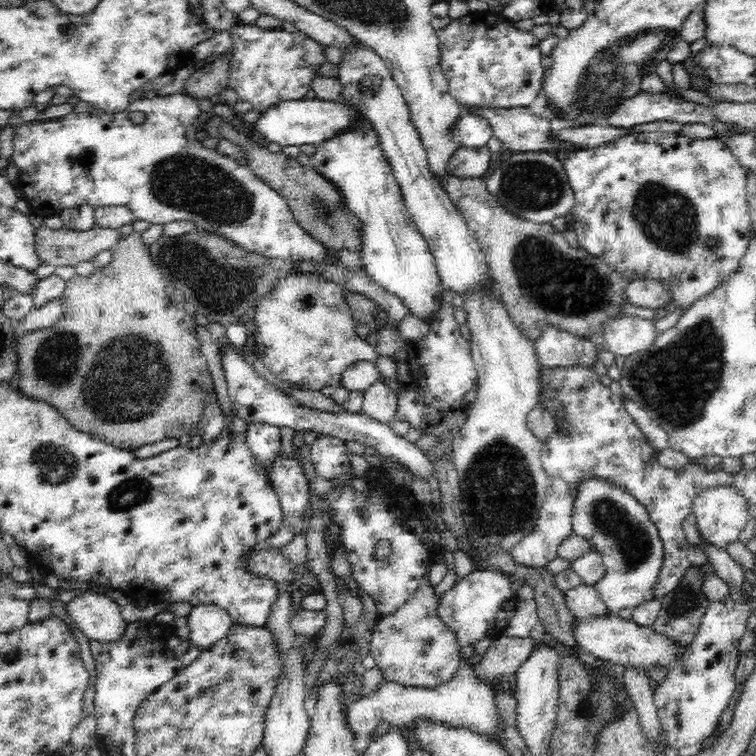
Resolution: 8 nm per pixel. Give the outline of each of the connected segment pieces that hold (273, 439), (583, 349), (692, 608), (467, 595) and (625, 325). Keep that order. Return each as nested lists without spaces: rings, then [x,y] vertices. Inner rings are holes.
[[[249,423],[246,444],[250,447],[250,453],[254,455],[254,459],[262,465],[262,469],[267,475],[267,466],[280,453],[282,445],[280,427],[270,423]]]
[[[548,325],[535,341],[535,351],[539,362],[550,368],[587,366],[593,369],[599,359],[597,346],[593,342],[555,328],[555,325]]]
[[[690,566],[688,573],[682,578],[677,588],[660,598],[660,614],[652,626],[656,633],[664,635],[682,647],[687,647],[694,640],[694,636],[702,624],[703,614],[709,606],[709,600],[701,592],[701,582],[706,575],[708,574],[704,573],[700,567]]]
[[[485,567],[458,579],[450,590],[436,599],[438,617],[457,635],[461,648],[474,645],[484,637],[494,640],[505,635],[519,601],[510,585],[512,579],[500,571]]]
[[[618,316],[602,325],[605,346],[624,358],[650,350],[659,333],[655,321],[634,316]]]

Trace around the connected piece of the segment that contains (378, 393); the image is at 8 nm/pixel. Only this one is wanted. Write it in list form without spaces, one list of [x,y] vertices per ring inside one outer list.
[[[380,377],[363,395],[362,411],[364,415],[382,424],[390,424],[398,415],[398,405],[394,391],[384,384]]]

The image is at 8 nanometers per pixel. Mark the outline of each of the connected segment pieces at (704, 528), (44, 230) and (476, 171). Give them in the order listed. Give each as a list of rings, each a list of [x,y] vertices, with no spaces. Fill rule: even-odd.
[[[718,485],[701,490],[693,500],[691,512],[695,515],[696,527],[700,531],[701,542],[713,548],[724,548],[738,541],[740,532],[744,530],[750,516],[748,514],[748,499],[742,495],[742,490],[734,485]]]
[[[46,225],[35,229],[36,254],[40,261],[54,267],[71,266],[92,261],[102,250],[112,250],[123,237],[119,229],[92,227],[87,231],[77,231],[68,227],[57,230]]]
[[[460,148],[450,158],[446,170],[459,178],[481,178],[490,169],[491,150],[480,148]]]

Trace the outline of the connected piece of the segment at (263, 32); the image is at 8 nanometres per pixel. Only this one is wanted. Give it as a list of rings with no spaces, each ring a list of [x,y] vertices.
[[[237,22],[229,28],[233,43],[231,46],[231,61],[229,66],[229,88],[234,88],[238,100],[250,102],[252,110],[264,112],[269,106],[274,106],[282,101],[304,99],[311,90],[312,79],[318,72],[320,65],[326,62],[326,55],[322,51],[324,45],[306,36],[303,32],[288,32],[283,28],[263,29],[252,24]]]

